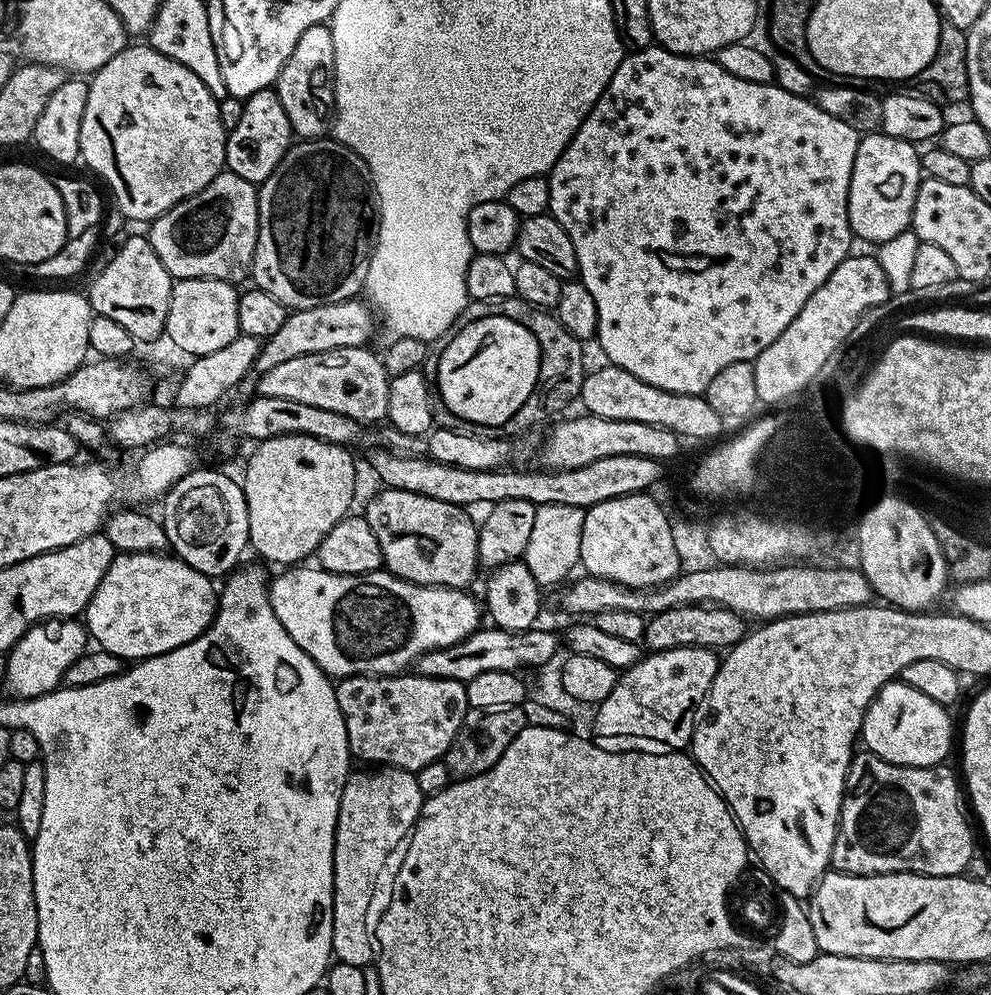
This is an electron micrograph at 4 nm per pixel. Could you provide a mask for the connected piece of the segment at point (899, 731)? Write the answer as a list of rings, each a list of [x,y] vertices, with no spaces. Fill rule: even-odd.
[[[890,683],[874,697],[866,710],[863,747],[891,764],[931,768],[934,764],[945,763],[952,748],[952,720],[948,712],[945,705],[934,702],[934,698],[926,698],[926,694],[914,690],[914,686]]]

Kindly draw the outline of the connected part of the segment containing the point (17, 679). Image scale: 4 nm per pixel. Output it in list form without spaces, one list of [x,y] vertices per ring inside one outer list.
[[[61,618],[58,620],[41,620],[7,653],[6,674],[2,684],[8,687],[8,696],[18,700],[29,700],[45,696],[61,687],[70,662],[74,662],[89,647],[90,637],[87,627],[79,619]]]

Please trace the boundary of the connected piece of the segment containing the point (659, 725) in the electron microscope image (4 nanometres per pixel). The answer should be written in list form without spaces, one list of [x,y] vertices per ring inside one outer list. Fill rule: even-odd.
[[[675,648],[645,655],[633,668],[619,673],[614,690],[595,709],[600,736],[637,736],[657,740],[657,745],[684,750],[692,743],[692,727],[708,699],[708,691],[720,668],[711,648]]]

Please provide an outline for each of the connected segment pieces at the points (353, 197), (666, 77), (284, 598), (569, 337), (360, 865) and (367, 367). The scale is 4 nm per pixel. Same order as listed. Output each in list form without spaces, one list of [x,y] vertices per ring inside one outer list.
[[[335,138],[300,140],[293,143],[287,154],[282,158],[282,162],[278,162],[278,166],[274,166],[270,178],[266,178],[264,183],[259,185],[258,191],[260,193],[258,198],[258,242],[254,246],[254,258],[250,269],[251,283],[255,287],[266,290],[266,294],[274,294],[274,298],[278,298],[278,302],[282,302],[285,308],[289,310],[326,306],[334,302],[359,297],[368,278],[374,237],[378,231],[378,201],[374,191],[372,175],[364,159],[358,154],[354,154],[354,150],[350,150]]]
[[[659,46],[629,51],[618,66],[618,70],[614,70],[614,78],[610,78],[606,90],[598,98],[598,102],[590,110],[590,114],[584,119],[582,126],[574,134],[574,138],[568,143],[556,165],[552,167],[552,171],[547,173],[550,186],[548,212],[559,222],[562,230],[566,230],[570,242],[574,242],[574,254],[578,254],[578,270],[580,271],[578,278],[584,283],[586,290],[590,290],[590,298],[594,298],[594,306],[598,306],[598,326],[595,339],[600,340],[600,348],[604,351],[605,358],[608,359],[605,361],[611,367],[621,368],[634,374],[634,378],[642,378],[642,382],[646,382],[650,386],[658,386],[658,390],[666,390],[674,394],[690,394],[691,396],[703,394],[710,386],[710,381],[721,370],[726,370],[726,366],[743,360],[755,361],[756,355],[762,350],[766,350],[766,346],[770,346],[770,342],[774,342],[774,338],[778,338],[778,334],[782,334],[782,330],[786,330],[786,326],[790,326],[790,322],[794,322],[794,318],[798,318],[798,310],[802,310],[802,306],[806,306],[806,298],[810,298],[810,294],[814,294],[814,290],[818,290],[818,286],[822,286],[822,282],[826,282],[826,278],[830,278],[830,274],[834,274],[836,267],[853,251],[854,237],[852,228],[848,224],[848,191],[860,137],[861,133],[846,126],[846,122],[834,118],[831,114],[826,114],[826,110],[822,110],[811,99],[790,94],[779,88],[774,82],[759,84],[758,82],[746,82],[743,78],[734,78],[734,74],[726,74],[726,70],[722,70],[722,66],[718,66],[715,59],[703,56],[679,56]]]
[[[288,566],[281,576],[273,575],[268,597],[278,614],[278,622],[286,626],[286,634],[314,658],[316,665],[330,678],[346,676],[395,676],[417,663],[426,652],[452,646],[481,627],[481,601],[467,596],[458,588],[415,584],[387,570],[362,574],[334,574],[325,568]]]
[[[521,296],[502,298],[495,303],[491,300],[472,300],[464,307],[462,315],[468,316],[468,320],[474,322],[472,316],[479,316],[480,319],[486,318],[484,312],[490,313],[491,316],[505,316],[511,320],[517,320],[519,324],[526,326],[526,330],[530,330],[530,334],[534,334],[534,338],[538,338],[540,377],[530,398],[526,398],[520,413],[515,416],[514,424],[524,428],[532,419],[549,419],[548,421],[551,421],[557,415],[555,412],[559,408],[566,407],[571,400],[575,401],[579,397],[586,375],[586,367],[584,368],[585,345],[578,338],[574,338],[574,334],[570,334],[570,330],[566,330],[566,326],[562,326],[562,322],[549,309],[535,308]]]
[[[372,766],[367,770],[369,772],[353,771],[348,777],[346,786],[342,790],[342,802],[338,806],[338,822],[336,823],[336,837],[334,838],[334,934],[332,935],[332,955],[337,961],[349,963],[350,966],[361,969],[371,965],[376,959],[378,922],[382,918],[382,914],[386,914],[386,906],[390,902],[394,890],[394,878],[400,869],[402,849],[407,845],[408,837],[412,835],[412,828],[418,822],[420,811],[426,799],[424,792],[418,790],[418,778],[414,772],[387,766]]]
[[[371,347],[335,348],[318,354],[302,354],[281,362],[270,370],[259,373],[259,395],[266,398],[291,398],[294,402],[306,402],[306,406],[318,406],[321,410],[334,410],[334,414],[346,414],[355,420],[363,420],[372,426],[383,421],[388,414],[388,386],[390,377],[379,355],[371,352]]]

